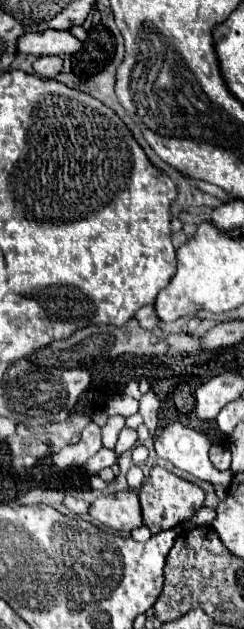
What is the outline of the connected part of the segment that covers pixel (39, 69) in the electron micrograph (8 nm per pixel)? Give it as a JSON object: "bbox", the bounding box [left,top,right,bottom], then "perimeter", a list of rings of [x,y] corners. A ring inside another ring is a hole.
{"bbox":[34,56,62,78],"perimeter":[[[40,56],[34,62],[34,72],[42,78],[54,78],[62,68],[62,60],[58,56]]]}

